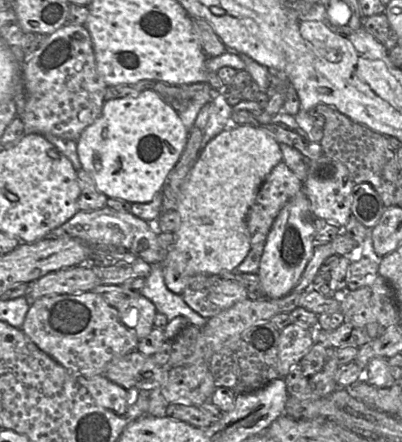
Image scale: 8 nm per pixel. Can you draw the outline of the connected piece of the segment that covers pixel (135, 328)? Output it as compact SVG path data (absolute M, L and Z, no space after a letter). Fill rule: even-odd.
M143 295L125 297L116 309L122 324L138 339L148 335L154 327L153 320L157 313L156 308Z

